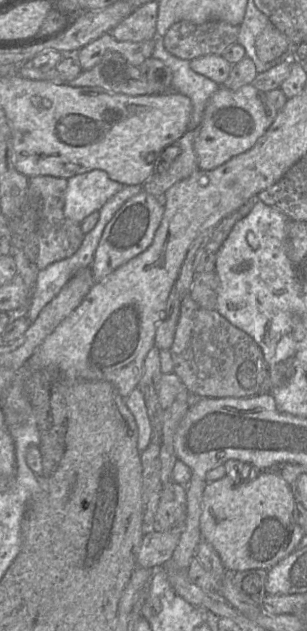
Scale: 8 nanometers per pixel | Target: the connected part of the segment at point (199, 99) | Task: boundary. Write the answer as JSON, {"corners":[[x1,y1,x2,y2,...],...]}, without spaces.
{"corners":[[155,33,153,39,155,47,152,56,163,61,172,70,171,90,189,97,192,102,193,110,188,130,193,130,200,125,209,98,220,86,205,76,195,73,190,68,190,61,169,53,164,46,163,36]]}

